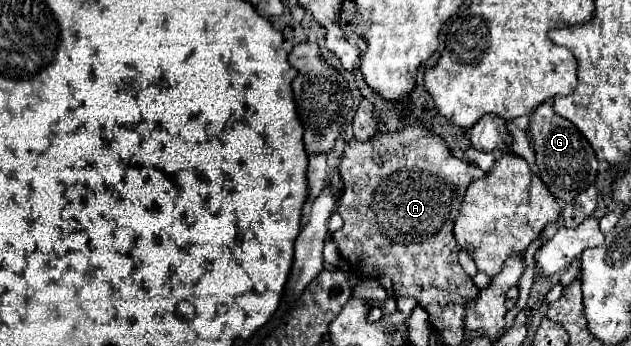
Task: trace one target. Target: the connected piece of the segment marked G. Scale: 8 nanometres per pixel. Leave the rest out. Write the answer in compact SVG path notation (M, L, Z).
M543 102L533 114L529 122L531 142L535 150L535 164L539 170L539 178L549 188L549 192L563 200L571 202L581 190L589 188L597 176L597 158L593 148L585 140L585 136L565 118L555 114L551 102Z

